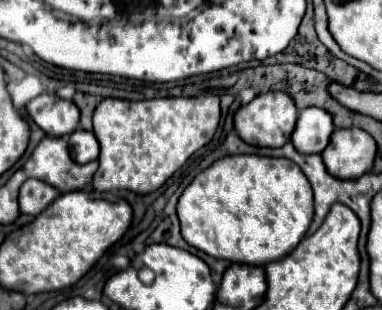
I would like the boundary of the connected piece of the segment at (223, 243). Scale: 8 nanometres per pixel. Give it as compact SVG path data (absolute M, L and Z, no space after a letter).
M255 154L225 156L193 178L179 198L177 214L181 220L181 234L193 248L213 258L265 266L285 258L303 240L313 220L313 190L301 168L287 158L267 158Z

